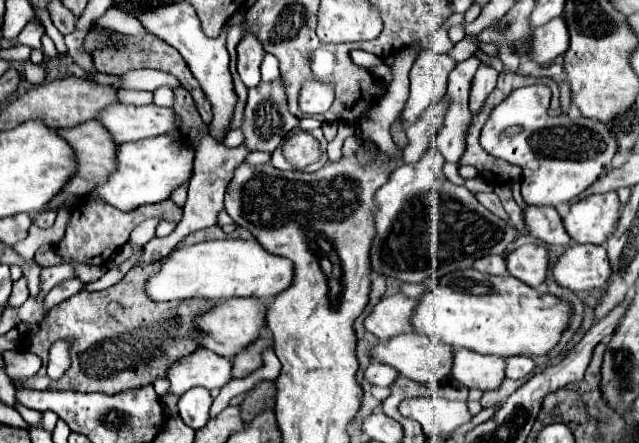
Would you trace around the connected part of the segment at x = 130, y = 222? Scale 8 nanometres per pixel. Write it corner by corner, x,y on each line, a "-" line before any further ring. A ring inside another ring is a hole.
86,197
72,211
66,235
60,243
56,243
54,249
58,251
60,257
64,257
68,261
78,261
78,263
88,263
88,265
106,265
110,255
116,249
120,249
124,243
128,243
130,231
148,217
164,217
166,221
178,223
182,217
182,209
178,209
178,205
174,205
170,199
166,199
156,205
138,207
132,213
122,213
122,211
116,211
114,207
108,207
108,203
100,203
100,199

